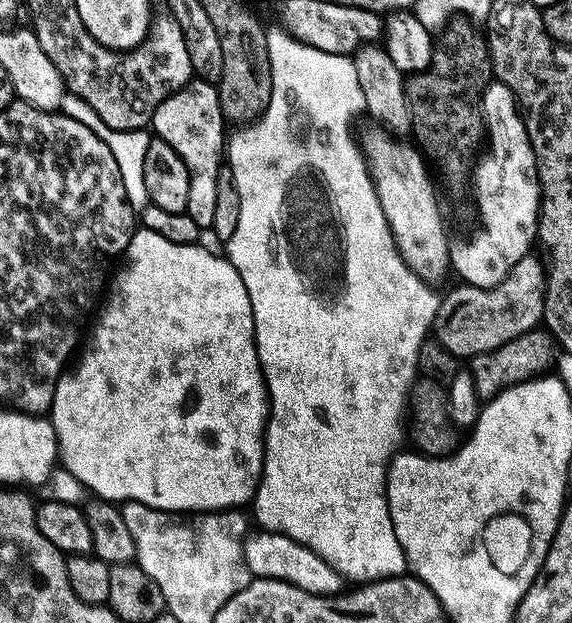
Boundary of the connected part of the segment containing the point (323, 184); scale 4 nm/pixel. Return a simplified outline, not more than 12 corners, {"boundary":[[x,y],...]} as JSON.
{"boundary":[[267,30],[228,139],[266,390],[257,526],[407,574],[386,500],[436,295],[350,133]]}

